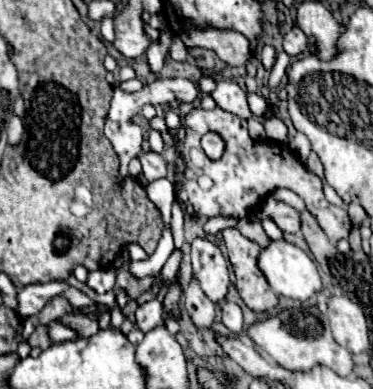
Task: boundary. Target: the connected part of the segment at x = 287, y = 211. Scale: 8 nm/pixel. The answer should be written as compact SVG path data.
M268 197L266 203L262 205L262 211L254 219L270 217L274 223L284 231L284 233L298 233L300 231L300 213L286 203L276 201L274 197Z

